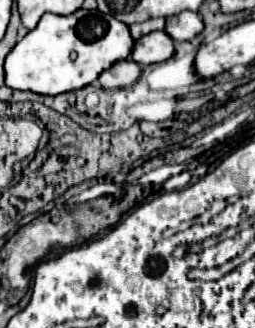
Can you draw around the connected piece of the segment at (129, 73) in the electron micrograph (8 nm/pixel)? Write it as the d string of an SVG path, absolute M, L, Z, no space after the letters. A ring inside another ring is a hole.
M120 60L120 62L112 64L106 72L102 72L98 76L98 82L106 90L124 88L124 86L132 86L140 74L142 74L140 64L136 64L134 60Z

